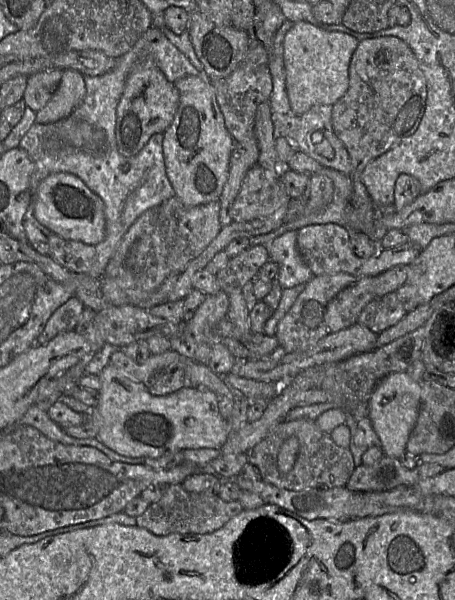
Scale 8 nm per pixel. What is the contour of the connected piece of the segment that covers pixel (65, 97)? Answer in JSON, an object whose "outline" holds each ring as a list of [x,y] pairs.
{"outline":[[[64,69],[53,96],[40,111],[36,112],[35,122],[49,124],[69,117],[82,103],[85,94],[83,74],[75,69]]]}

